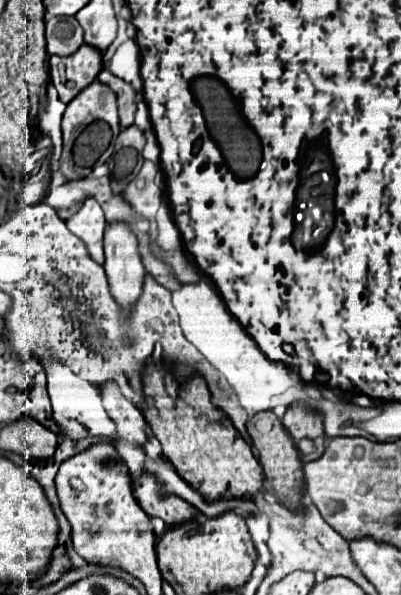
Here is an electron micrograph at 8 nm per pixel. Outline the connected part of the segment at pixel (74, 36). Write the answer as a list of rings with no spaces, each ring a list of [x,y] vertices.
[[[52,16],[46,20],[46,50],[48,54],[68,56],[84,44],[82,26],[74,16]]]

